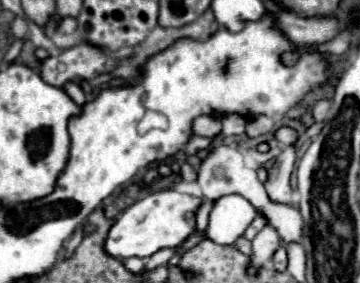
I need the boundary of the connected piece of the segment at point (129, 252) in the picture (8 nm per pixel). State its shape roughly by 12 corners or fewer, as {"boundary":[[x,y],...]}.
{"boundary":[[160,190],[116,216],[104,242],[148,258],[194,232],[200,198]]}

